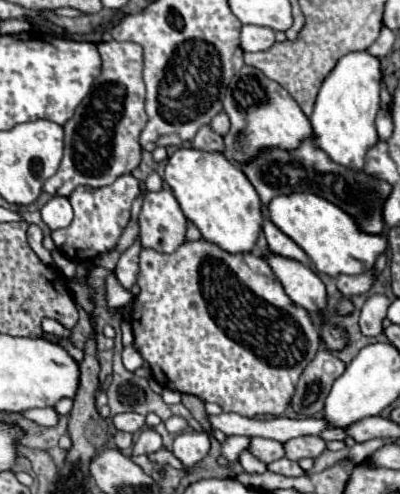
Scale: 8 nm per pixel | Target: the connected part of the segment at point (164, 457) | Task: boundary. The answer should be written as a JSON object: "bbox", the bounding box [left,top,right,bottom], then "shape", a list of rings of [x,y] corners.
{"bbox":[150,447,188,469],"shape":[[[162,447],[160,451],[156,451],[156,453],[152,453],[150,459],[156,461],[156,463],[160,463],[160,465],[172,465],[172,467],[176,467],[176,469],[188,469],[186,465],[182,465],[182,463],[180,463],[170,451],[166,451],[164,447]]]}

